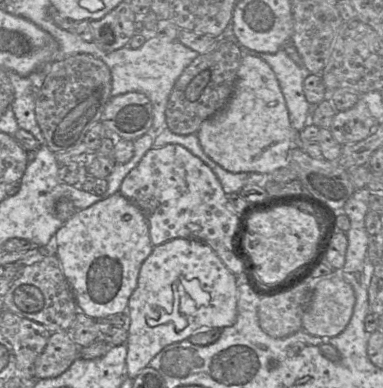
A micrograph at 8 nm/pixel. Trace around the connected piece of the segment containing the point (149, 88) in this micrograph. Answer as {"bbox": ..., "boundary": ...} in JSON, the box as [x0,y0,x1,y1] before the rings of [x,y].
{"bbox":[95,37,199,138],"boundary":[[[152,37],[137,49],[129,46],[115,51],[100,52],[101,56],[95,56],[102,60],[109,68],[112,77],[111,95],[117,96],[128,92],[140,92],[145,94],[153,106],[153,124],[148,135],[156,138],[156,130],[164,129],[166,123],[166,107],[170,93],[187,66],[197,58],[199,53],[183,45],[179,41],[165,40],[160,37]]]}

